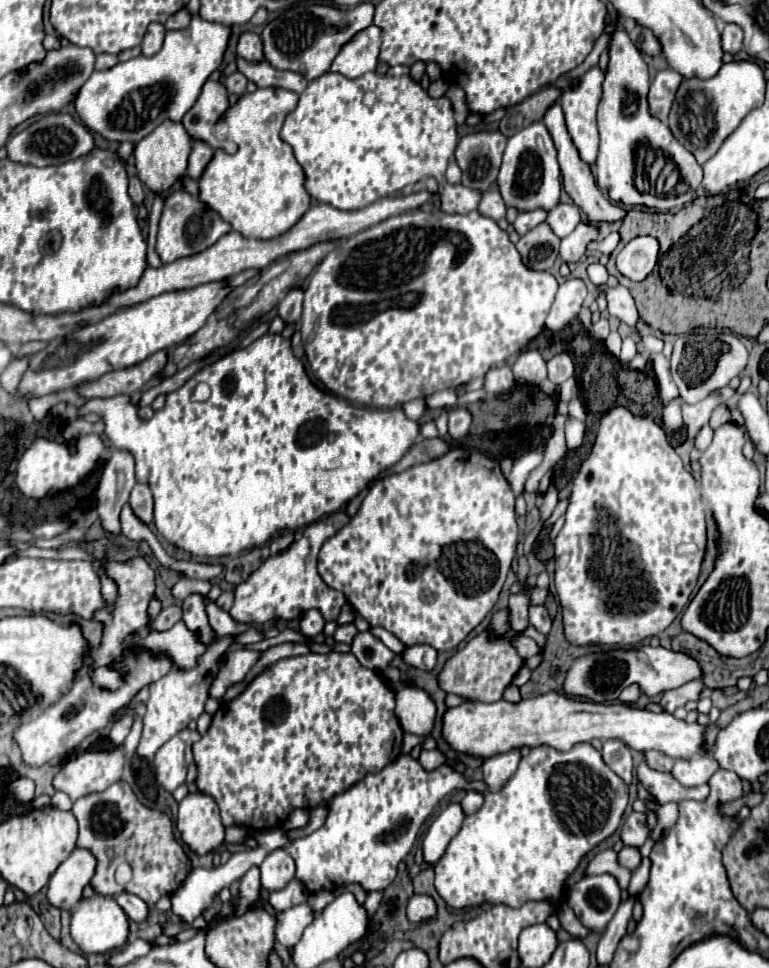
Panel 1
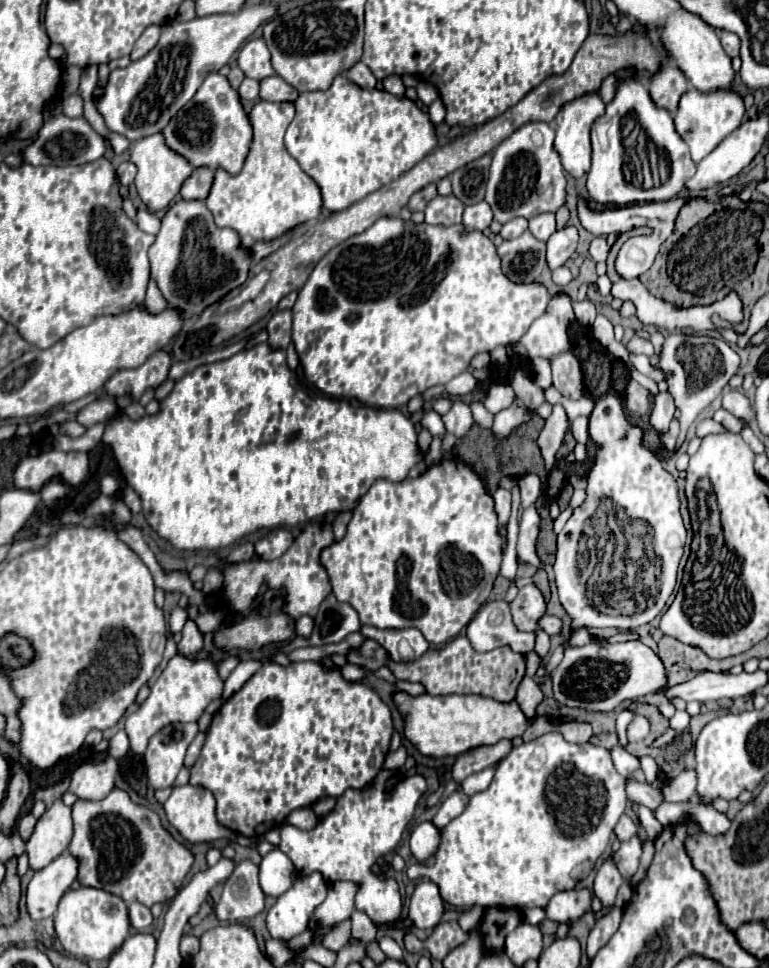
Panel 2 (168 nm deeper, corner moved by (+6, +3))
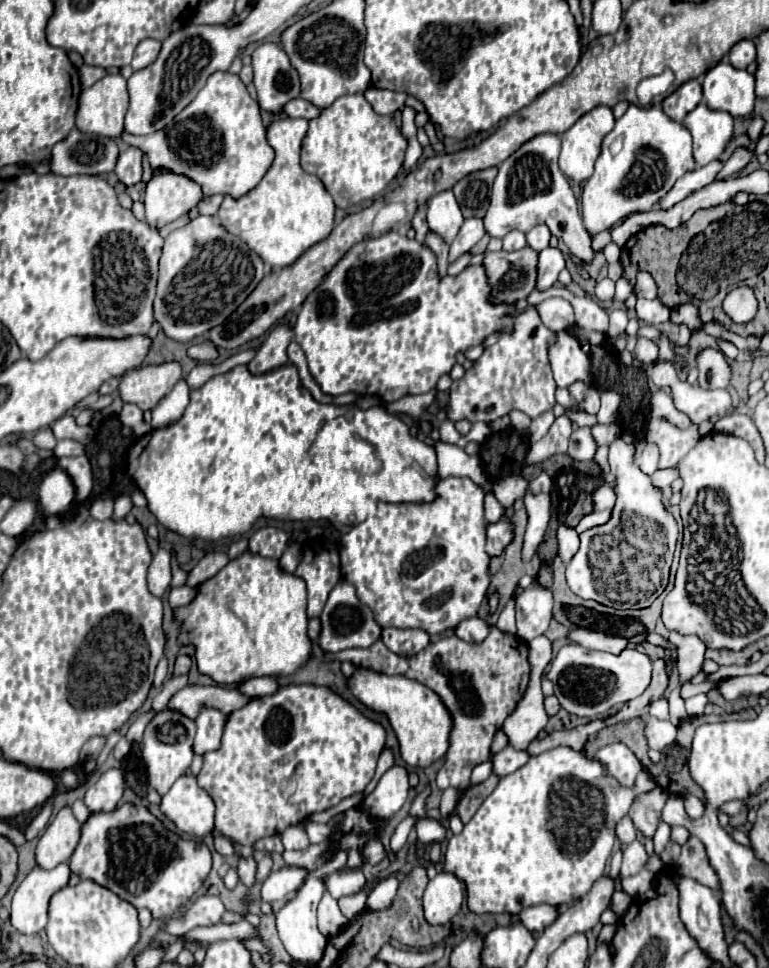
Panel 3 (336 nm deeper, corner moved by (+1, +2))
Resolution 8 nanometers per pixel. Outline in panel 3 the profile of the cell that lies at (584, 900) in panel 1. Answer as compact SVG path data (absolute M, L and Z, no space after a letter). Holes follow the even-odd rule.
M535 905L535 907L523 909L519 913L519 919L529 931L543 931L557 919L557 915L559 915L557 907L553 905Z

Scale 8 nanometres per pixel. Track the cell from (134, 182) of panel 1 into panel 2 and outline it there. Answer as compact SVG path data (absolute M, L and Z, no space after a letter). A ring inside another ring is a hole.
M122 162L120 166L118 166L118 180L120 180L120 184L124 184L124 186L130 186L132 182L134 182L134 176L136 176L136 166L132 164L132 162Z

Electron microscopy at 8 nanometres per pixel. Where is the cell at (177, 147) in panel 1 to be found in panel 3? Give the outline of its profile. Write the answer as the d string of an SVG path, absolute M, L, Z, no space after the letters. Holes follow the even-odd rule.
M165 167L153 169L153 177L145 185L145 215L151 227L163 227L197 205L203 197L201 187L185 175L177 175Z

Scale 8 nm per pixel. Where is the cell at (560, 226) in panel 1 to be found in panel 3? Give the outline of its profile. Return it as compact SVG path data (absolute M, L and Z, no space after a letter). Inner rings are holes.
M537 225L527 233L527 243L537 251L543 251L545 247L549 247L549 239L551 239L551 233L547 225Z

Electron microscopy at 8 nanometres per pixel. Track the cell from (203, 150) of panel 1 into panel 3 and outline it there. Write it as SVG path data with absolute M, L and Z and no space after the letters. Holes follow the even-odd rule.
M221 195L203 197L203 199L197 203L197 209L199 209L199 213L203 213L203 215L215 215L215 213L219 211L221 201L223 201L223 197L221 197Z

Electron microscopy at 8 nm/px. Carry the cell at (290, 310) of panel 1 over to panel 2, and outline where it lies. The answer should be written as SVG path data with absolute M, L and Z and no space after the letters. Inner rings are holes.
M284 310L284 312L276 312L268 326L268 346L274 350L286 350L286 346L290 344L290 330L292 330L292 312Z

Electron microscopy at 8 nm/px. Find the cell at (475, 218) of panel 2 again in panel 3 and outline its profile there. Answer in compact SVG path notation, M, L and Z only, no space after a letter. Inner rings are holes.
M471 217L465 219L465 223L461 225L457 237L451 243L451 251L449 251L449 261L455 261L459 255L463 255L465 251L469 251L481 237L485 235L485 225L483 219Z

